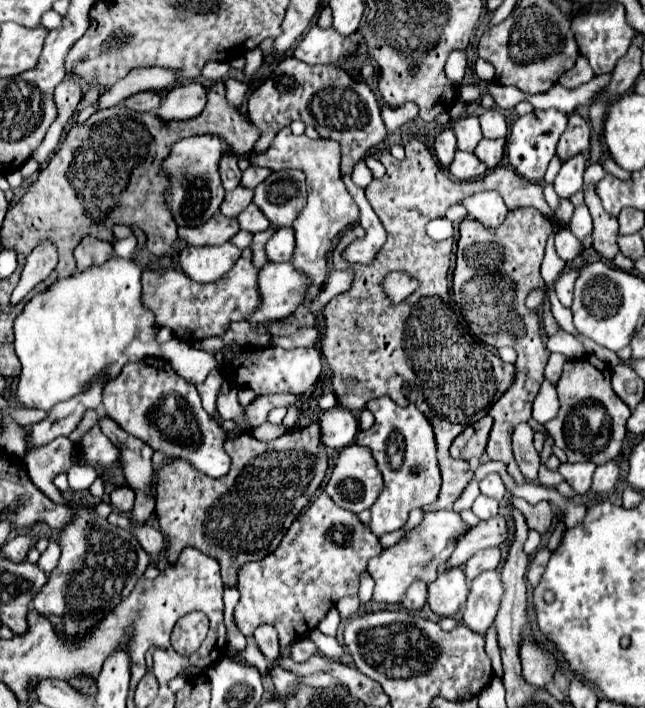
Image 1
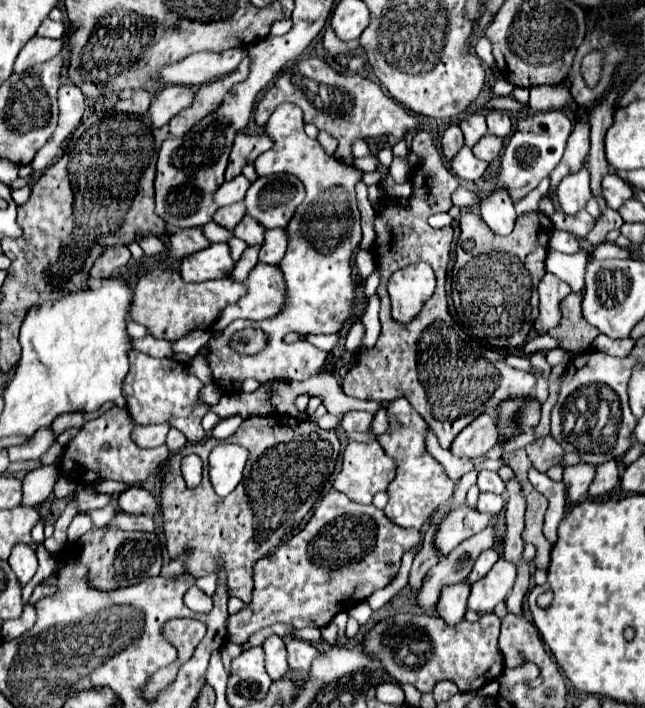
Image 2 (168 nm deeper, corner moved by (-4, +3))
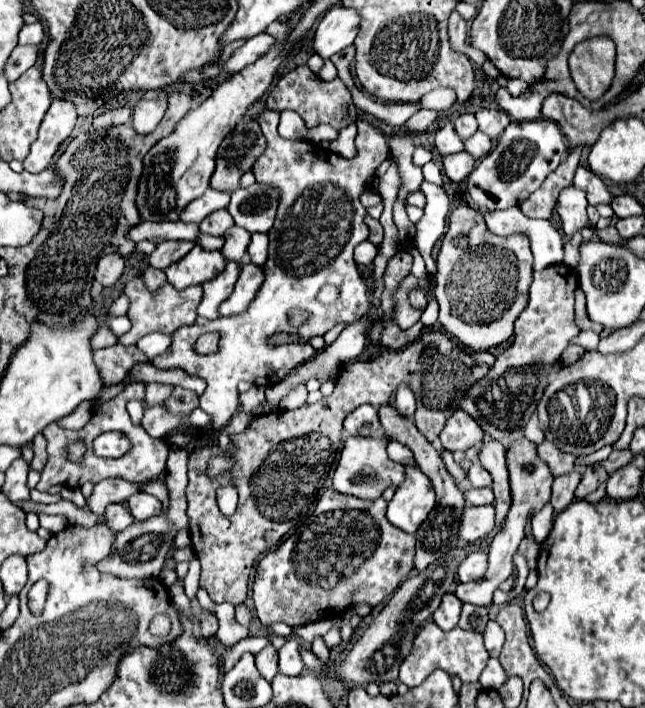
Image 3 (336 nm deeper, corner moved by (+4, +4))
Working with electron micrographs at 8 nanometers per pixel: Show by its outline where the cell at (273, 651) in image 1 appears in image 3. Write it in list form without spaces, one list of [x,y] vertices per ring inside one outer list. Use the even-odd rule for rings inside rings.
[[[269,644],[267,648],[263,648],[263,650],[255,656],[255,664],[257,664],[261,676],[271,682],[273,676],[279,672],[279,668],[277,668],[277,650]]]

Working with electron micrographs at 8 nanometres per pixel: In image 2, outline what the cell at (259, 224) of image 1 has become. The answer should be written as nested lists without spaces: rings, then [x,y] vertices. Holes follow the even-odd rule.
[[[245,215],[241,223],[235,227],[235,235],[243,239],[247,245],[261,245],[265,239],[265,227],[259,221],[255,221],[253,217]]]

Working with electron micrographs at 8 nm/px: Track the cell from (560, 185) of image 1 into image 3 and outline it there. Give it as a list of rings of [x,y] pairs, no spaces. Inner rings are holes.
[[[569,186],[565,188],[565,192],[561,192],[557,212],[561,216],[561,228],[565,236],[571,238],[575,232],[583,230],[589,224],[585,208],[587,208],[587,200],[579,188]]]

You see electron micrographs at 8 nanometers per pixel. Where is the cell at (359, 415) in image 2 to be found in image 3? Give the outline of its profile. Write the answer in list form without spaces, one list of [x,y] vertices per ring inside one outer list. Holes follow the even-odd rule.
[[[363,404],[353,410],[345,418],[345,430],[351,436],[375,436],[381,432],[381,422],[377,416],[377,408],[371,404]]]

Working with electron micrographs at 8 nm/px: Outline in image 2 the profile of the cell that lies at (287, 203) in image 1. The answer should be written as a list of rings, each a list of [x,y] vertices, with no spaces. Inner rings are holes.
[[[291,173],[259,177],[245,195],[247,213],[267,229],[287,227],[295,209],[305,199],[305,185]]]

